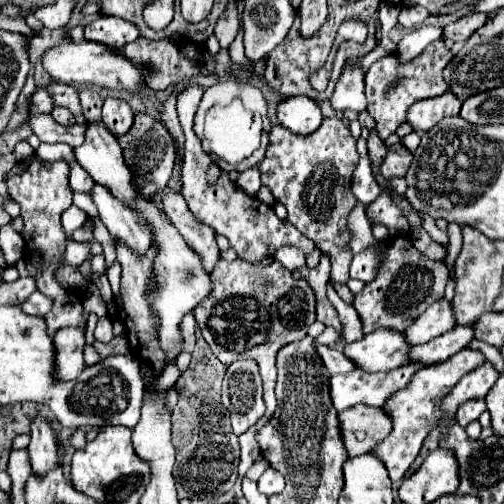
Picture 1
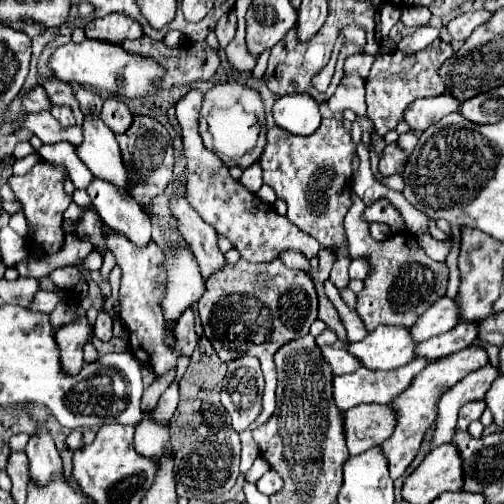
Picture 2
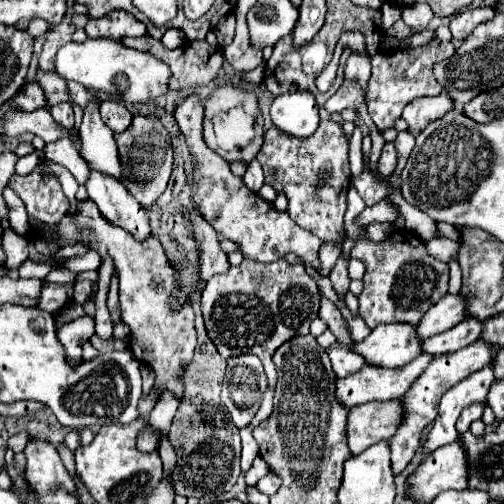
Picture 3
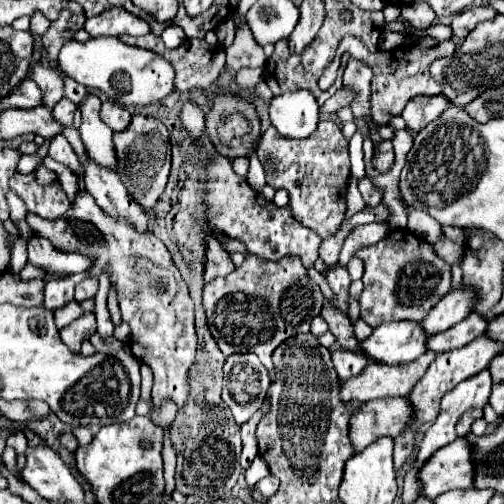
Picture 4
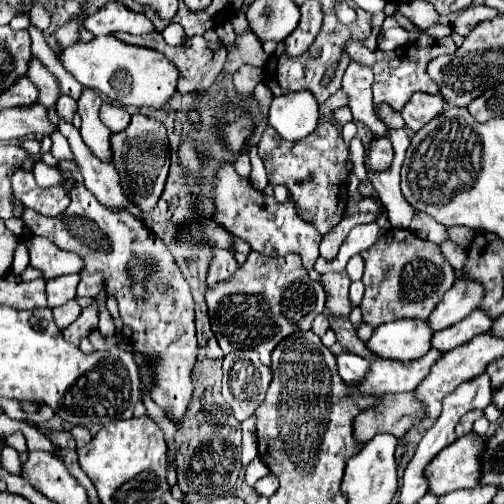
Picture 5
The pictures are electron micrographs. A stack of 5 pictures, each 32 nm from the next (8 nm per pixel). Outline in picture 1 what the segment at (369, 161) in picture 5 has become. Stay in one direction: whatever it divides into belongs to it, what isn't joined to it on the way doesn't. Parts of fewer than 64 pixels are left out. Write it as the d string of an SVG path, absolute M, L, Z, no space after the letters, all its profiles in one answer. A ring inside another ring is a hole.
M398 142L396 144L396 152L394 152L394 146L388 148L386 160L382 162L380 170L382 170L384 178L394 178L394 176L404 178L408 168L410 168L410 164L412 164L412 152L402 142Z

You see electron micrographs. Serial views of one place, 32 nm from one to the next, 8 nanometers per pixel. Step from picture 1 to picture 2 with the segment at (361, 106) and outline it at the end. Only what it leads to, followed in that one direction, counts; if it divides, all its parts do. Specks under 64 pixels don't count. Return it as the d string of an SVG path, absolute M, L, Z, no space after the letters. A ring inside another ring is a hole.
M344 74L342 82L338 84L334 96L328 100L328 106L338 112L336 108L354 110L358 116L366 114L366 100L364 100L364 80L358 74Z

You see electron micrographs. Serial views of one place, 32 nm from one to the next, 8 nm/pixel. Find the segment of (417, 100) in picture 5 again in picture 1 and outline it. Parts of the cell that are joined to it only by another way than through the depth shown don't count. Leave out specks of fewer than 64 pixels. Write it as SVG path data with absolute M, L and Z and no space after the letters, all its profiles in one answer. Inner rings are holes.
M448 90L444 96L416 102L412 106L412 112L408 112L408 122L416 132L426 132L436 126L442 118L456 116L460 112L460 106L460 100Z

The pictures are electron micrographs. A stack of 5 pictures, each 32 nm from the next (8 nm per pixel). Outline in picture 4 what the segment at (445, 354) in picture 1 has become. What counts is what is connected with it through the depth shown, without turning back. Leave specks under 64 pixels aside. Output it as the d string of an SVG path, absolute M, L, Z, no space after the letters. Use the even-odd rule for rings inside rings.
M474 312L468 318L464 318L460 324L452 326L450 330L430 336L426 350L440 354L440 352L450 352L450 350L462 348L462 346L470 344L474 338L482 336L484 328L486 328L486 320Z

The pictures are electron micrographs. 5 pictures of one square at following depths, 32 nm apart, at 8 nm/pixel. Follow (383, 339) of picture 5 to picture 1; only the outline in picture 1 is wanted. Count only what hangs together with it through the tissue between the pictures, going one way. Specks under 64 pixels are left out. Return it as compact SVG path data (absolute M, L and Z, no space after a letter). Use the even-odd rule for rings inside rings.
M378 328L364 338L346 344L344 356L354 362L364 372L386 372L406 364L408 360L408 344L404 344L402 332L388 332Z

